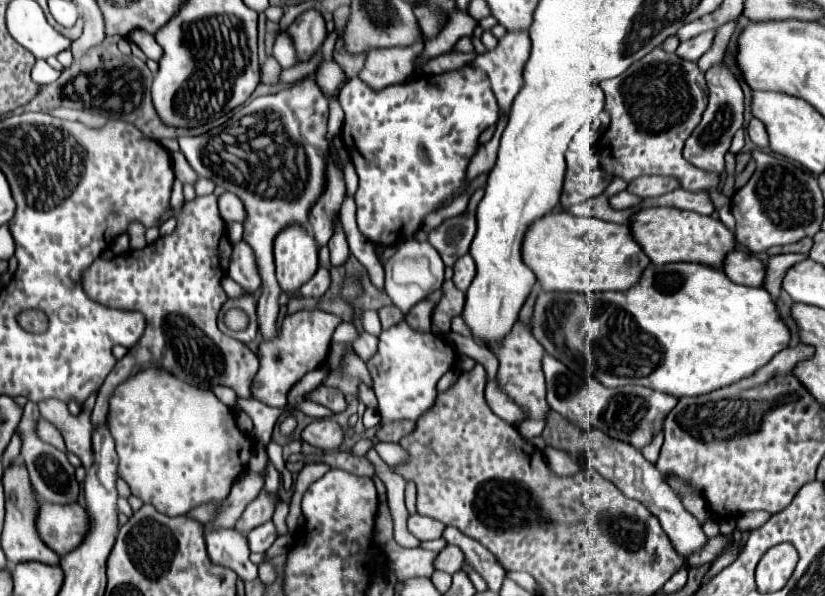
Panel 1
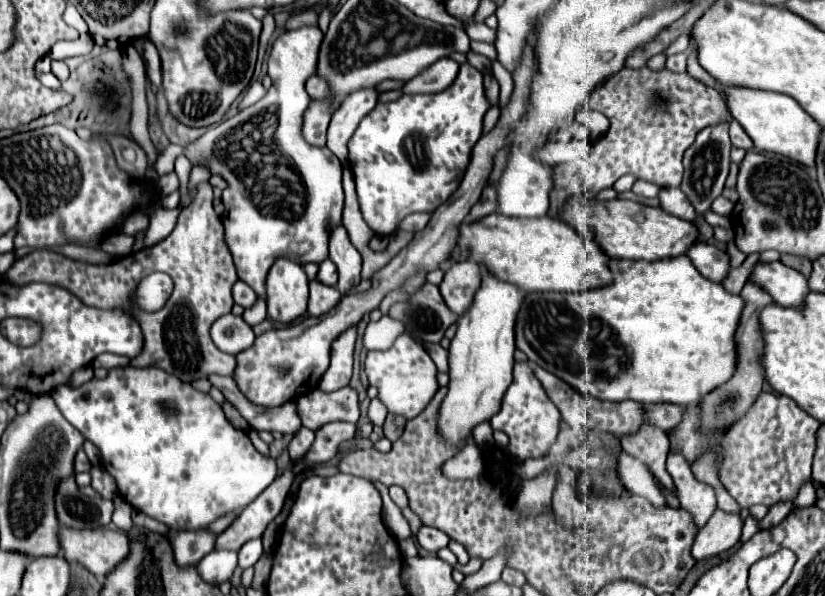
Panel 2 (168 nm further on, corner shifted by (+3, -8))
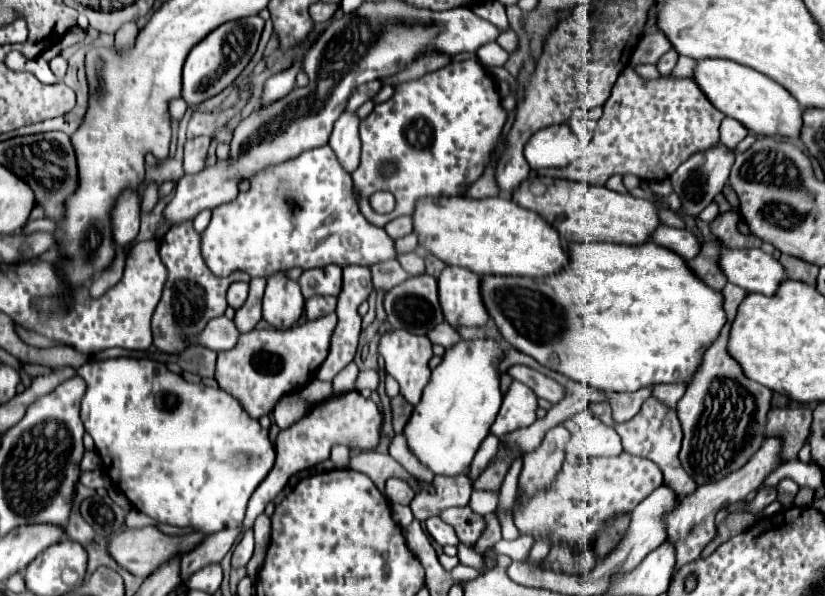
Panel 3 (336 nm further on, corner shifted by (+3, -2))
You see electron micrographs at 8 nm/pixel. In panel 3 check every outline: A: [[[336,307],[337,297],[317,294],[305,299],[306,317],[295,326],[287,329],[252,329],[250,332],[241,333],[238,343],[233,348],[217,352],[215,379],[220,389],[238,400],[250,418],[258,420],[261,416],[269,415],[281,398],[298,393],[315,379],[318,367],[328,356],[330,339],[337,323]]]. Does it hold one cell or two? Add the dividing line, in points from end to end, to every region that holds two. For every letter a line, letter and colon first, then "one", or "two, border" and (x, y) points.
A: two, border (334, 312), (331, 311), (315, 318), (305, 318)

